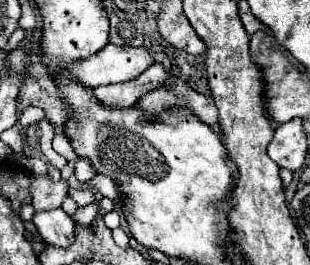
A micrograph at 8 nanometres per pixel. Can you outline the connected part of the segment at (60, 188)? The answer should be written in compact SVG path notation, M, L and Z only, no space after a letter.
M32 175L30 195L32 195L32 205L36 211L56 209L62 205L62 201L68 195L68 181L60 179L54 183L50 175Z

